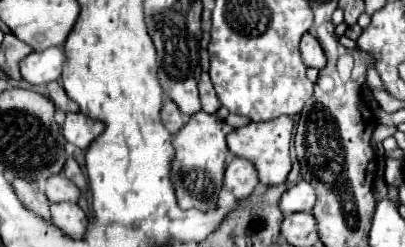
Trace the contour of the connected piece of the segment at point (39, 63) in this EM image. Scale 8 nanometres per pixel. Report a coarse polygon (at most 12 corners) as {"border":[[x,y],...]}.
{"border":[[62,47],[30,53],[20,73],[32,85],[60,79]]}

